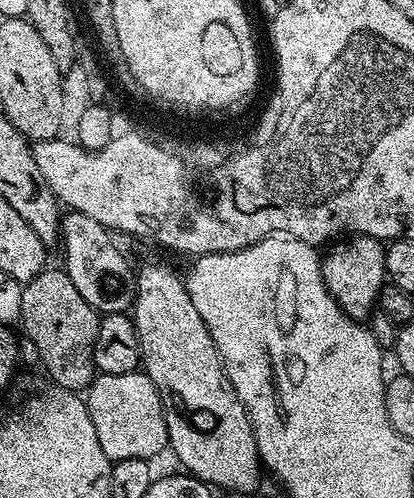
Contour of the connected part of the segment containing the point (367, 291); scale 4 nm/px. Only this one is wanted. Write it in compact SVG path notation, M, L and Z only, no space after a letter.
M355 235L333 245L322 261L322 275L329 294L341 310L354 321L369 319L386 282L385 245L374 237Z

